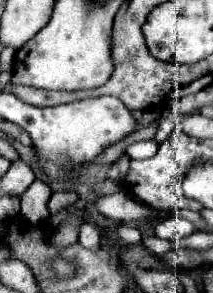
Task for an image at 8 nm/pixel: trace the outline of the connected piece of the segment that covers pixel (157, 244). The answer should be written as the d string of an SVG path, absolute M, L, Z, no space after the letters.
M156 236L144 238L142 244L144 244L144 248L148 248L150 252L154 252L158 258L166 256L166 252L172 250L172 242L170 242L170 240L162 240L162 238L156 238Z

